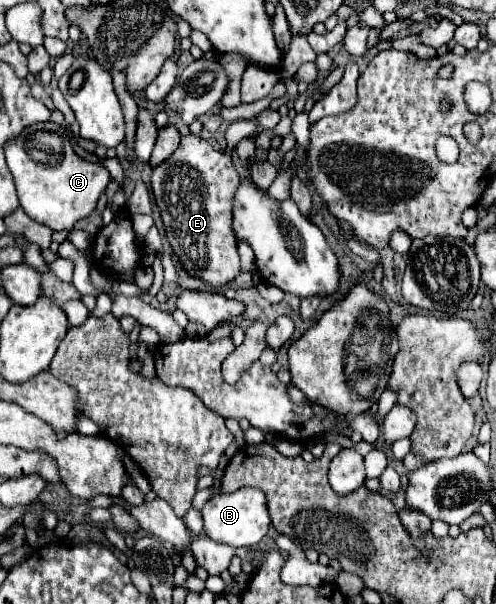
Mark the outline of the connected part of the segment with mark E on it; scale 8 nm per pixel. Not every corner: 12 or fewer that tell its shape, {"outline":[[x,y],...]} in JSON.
{"outline":[[188,133],[152,171],[174,253],[212,287],[240,273],[228,153]]}

